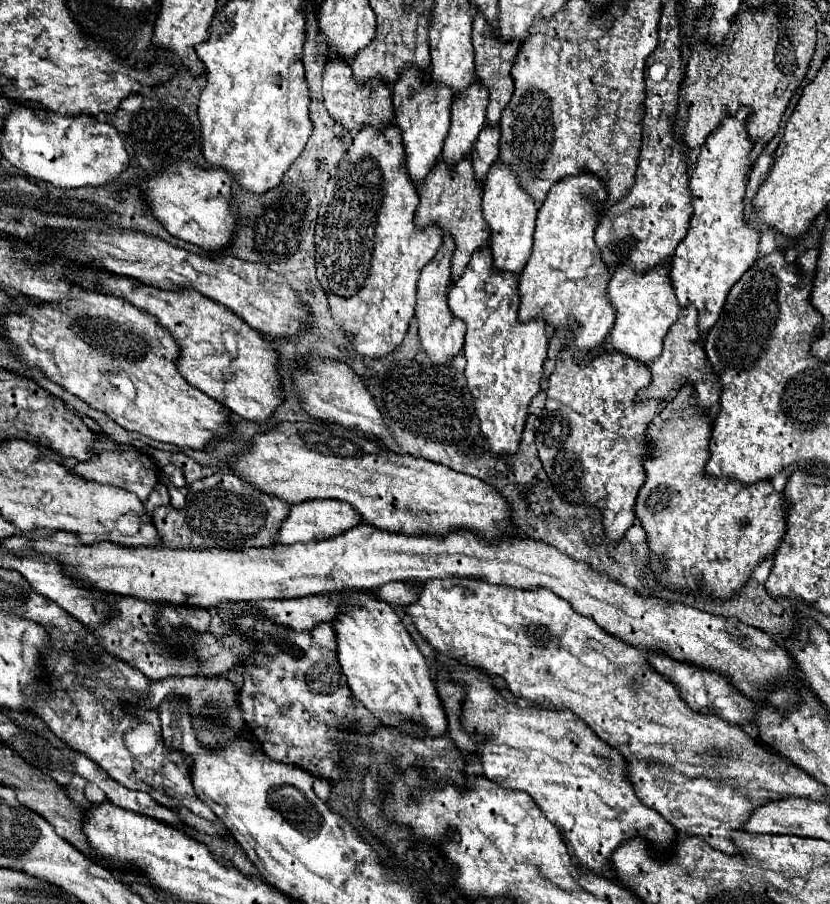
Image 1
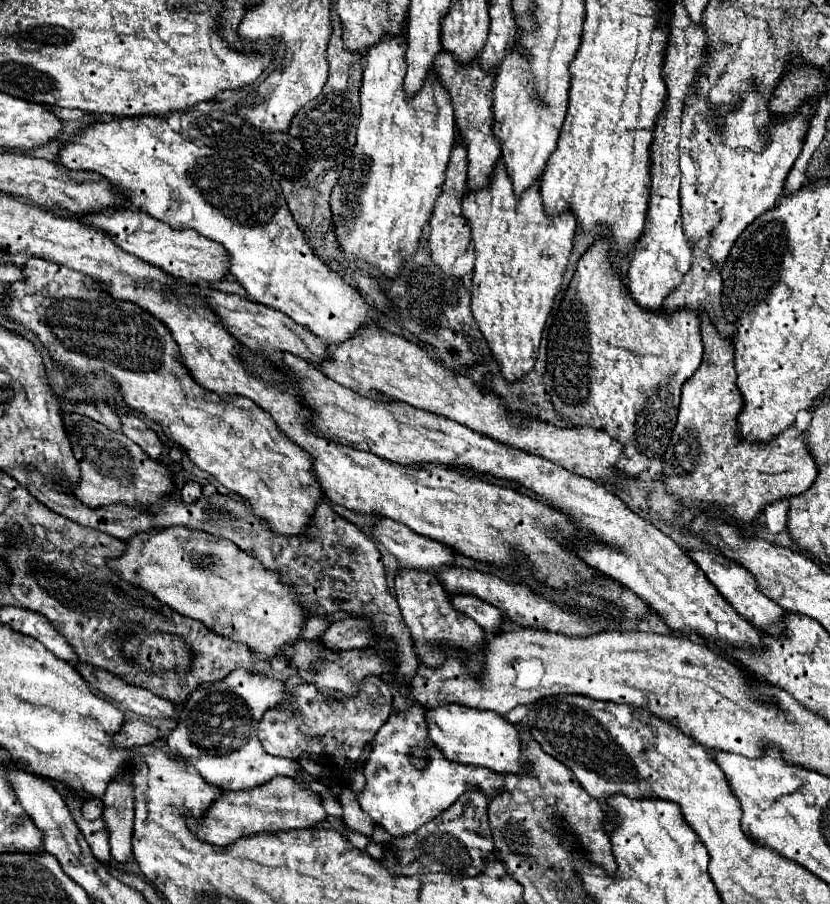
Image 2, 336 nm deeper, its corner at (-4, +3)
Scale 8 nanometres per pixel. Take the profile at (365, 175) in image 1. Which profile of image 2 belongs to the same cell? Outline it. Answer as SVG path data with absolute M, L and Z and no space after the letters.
M405 30L399 36L385 34L365 54L363 82L361 82L361 118L357 126L357 144L351 164L341 172L341 178L331 194L333 224L339 244L345 254L357 256L375 264L385 276L395 278L403 260L411 258L417 242L423 236L423 226L435 208L435 200L441 194L445 168L455 144L455 118L451 114L451 96L443 90L435 74L429 72L423 90L415 96L407 96L403 88L405 78Z

